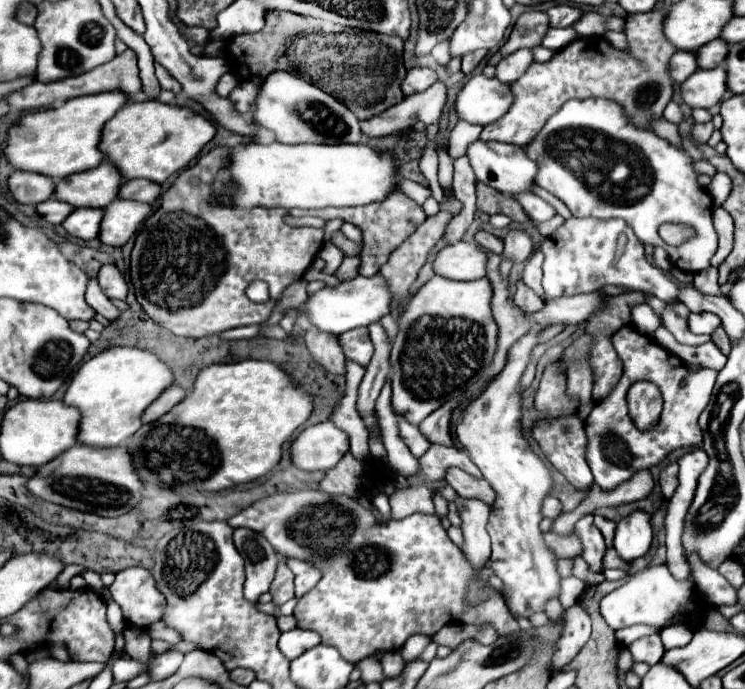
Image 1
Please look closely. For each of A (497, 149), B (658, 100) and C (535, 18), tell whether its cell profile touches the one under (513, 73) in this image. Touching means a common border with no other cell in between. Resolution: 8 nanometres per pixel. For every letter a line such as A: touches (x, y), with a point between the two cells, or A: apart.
A: apart
B: touches (523, 73)
C: touches (513, 52)

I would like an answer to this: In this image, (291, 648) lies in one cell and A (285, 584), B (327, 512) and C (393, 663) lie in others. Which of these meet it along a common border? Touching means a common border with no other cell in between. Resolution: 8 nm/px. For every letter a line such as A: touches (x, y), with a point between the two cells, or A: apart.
A: apart
B: touches (311, 630)
C: apart

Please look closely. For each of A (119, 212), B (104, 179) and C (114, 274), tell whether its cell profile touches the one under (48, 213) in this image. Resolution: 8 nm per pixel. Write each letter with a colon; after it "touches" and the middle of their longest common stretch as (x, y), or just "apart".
A: apart
B: touches (64, 201)
C: apart

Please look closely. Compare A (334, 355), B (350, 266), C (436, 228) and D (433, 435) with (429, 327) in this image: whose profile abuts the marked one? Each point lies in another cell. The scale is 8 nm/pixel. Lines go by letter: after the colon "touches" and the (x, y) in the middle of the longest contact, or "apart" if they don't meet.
A: apart
B: apart
C: touches (396, 332)
D: touches (434, 410)

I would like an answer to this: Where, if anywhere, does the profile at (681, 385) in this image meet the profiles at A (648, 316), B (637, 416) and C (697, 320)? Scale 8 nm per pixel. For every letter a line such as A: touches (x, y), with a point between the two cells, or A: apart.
A: touches (641, 332)
B: touches (627, 405)
C: apart

